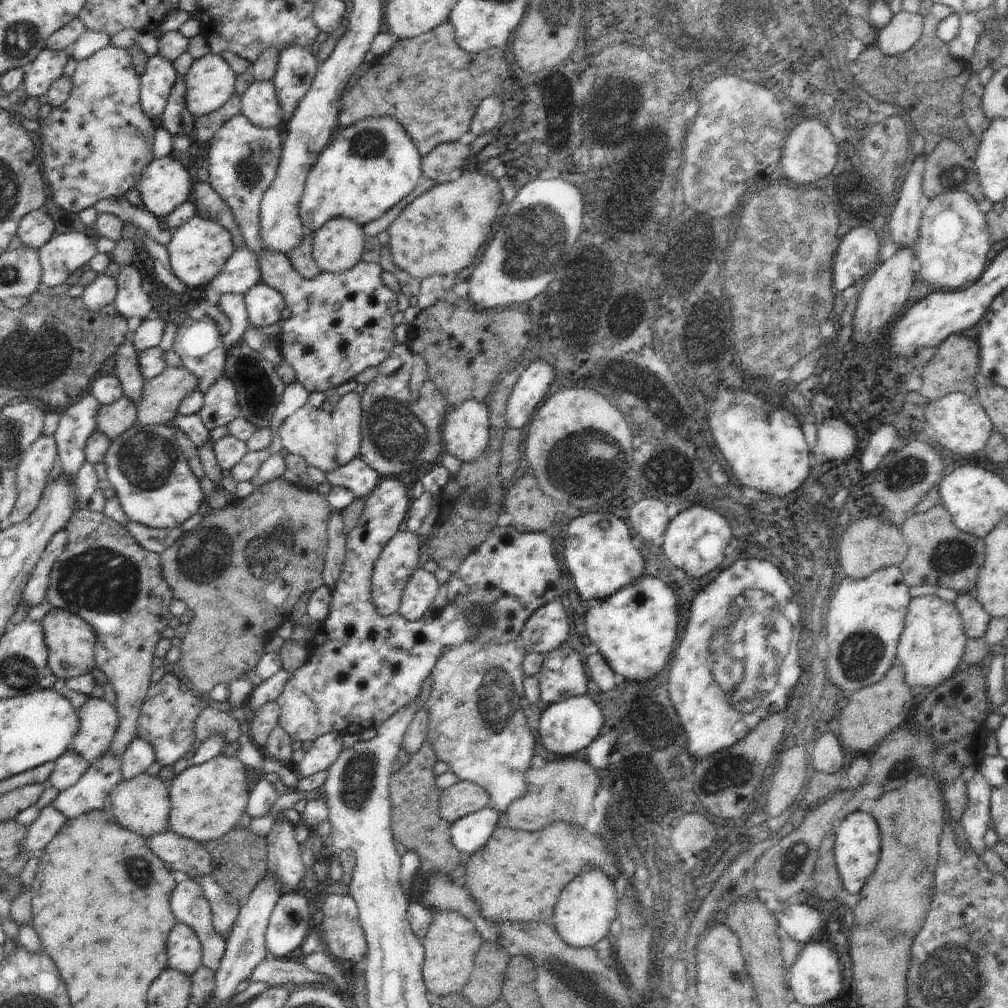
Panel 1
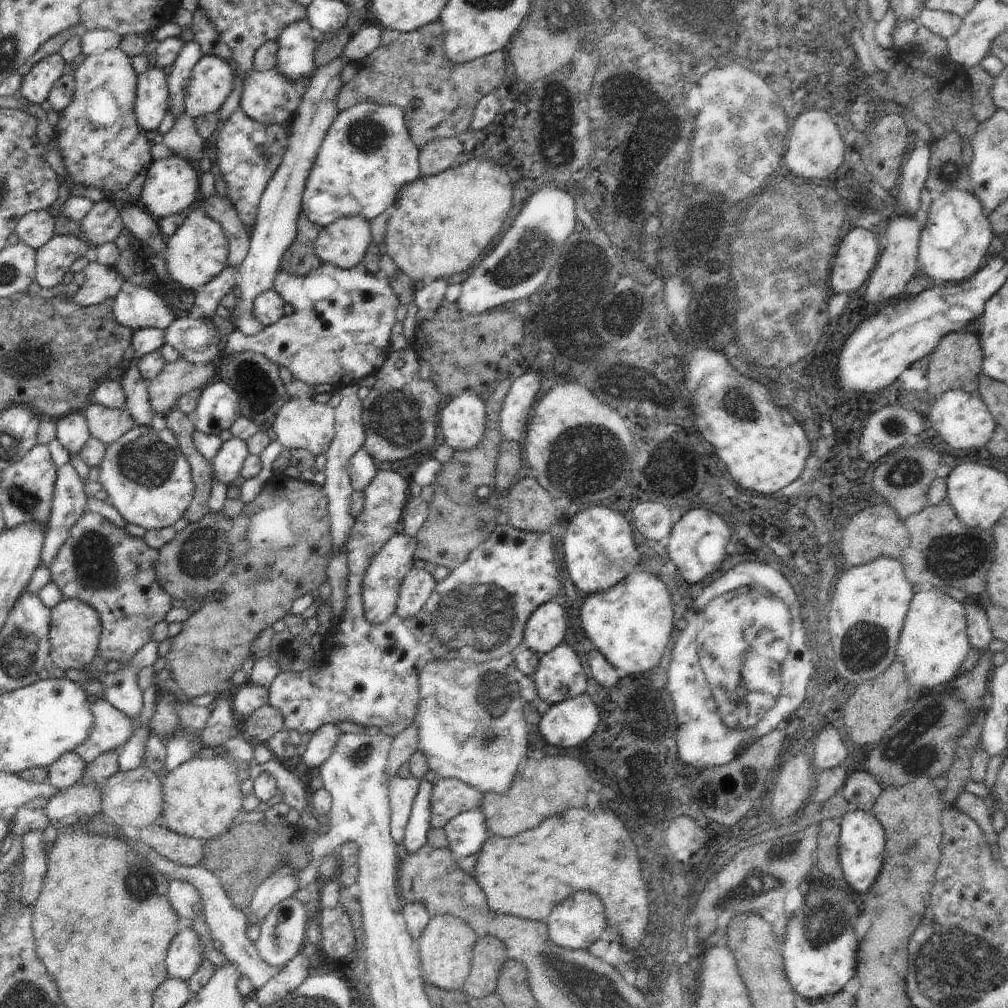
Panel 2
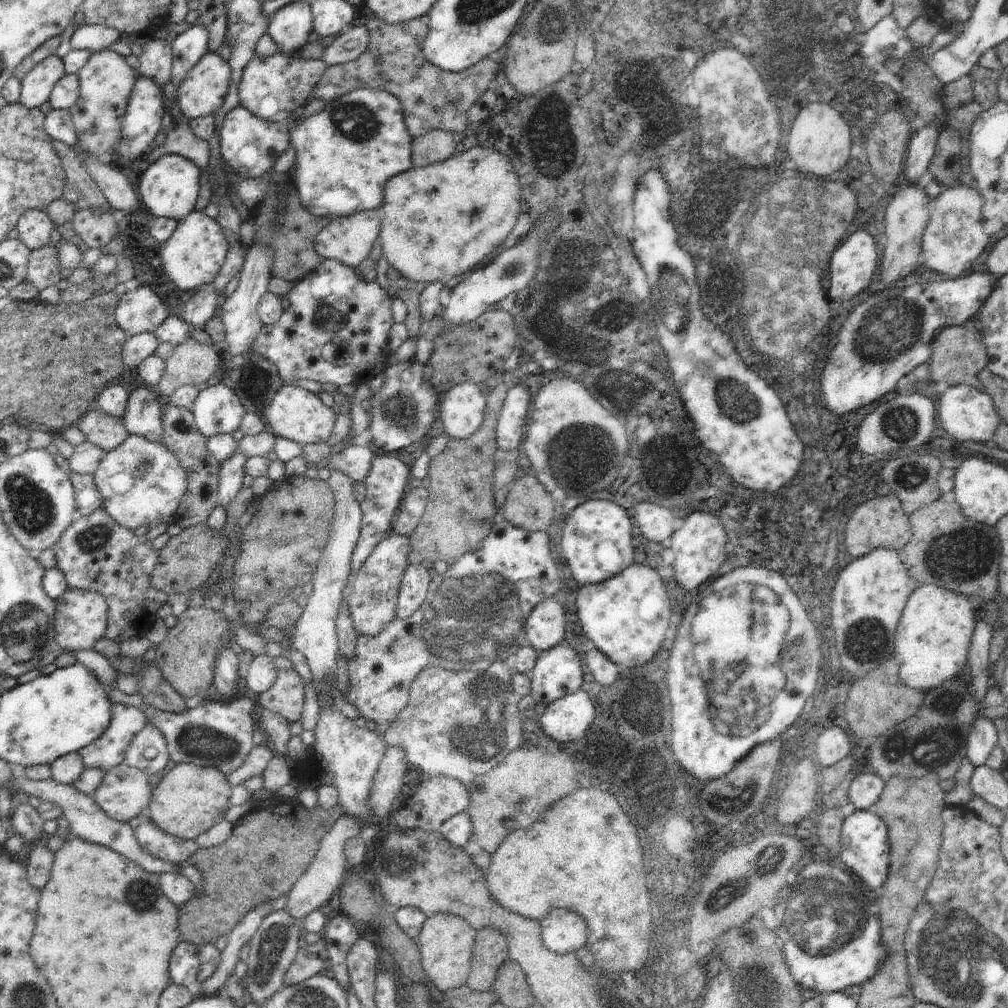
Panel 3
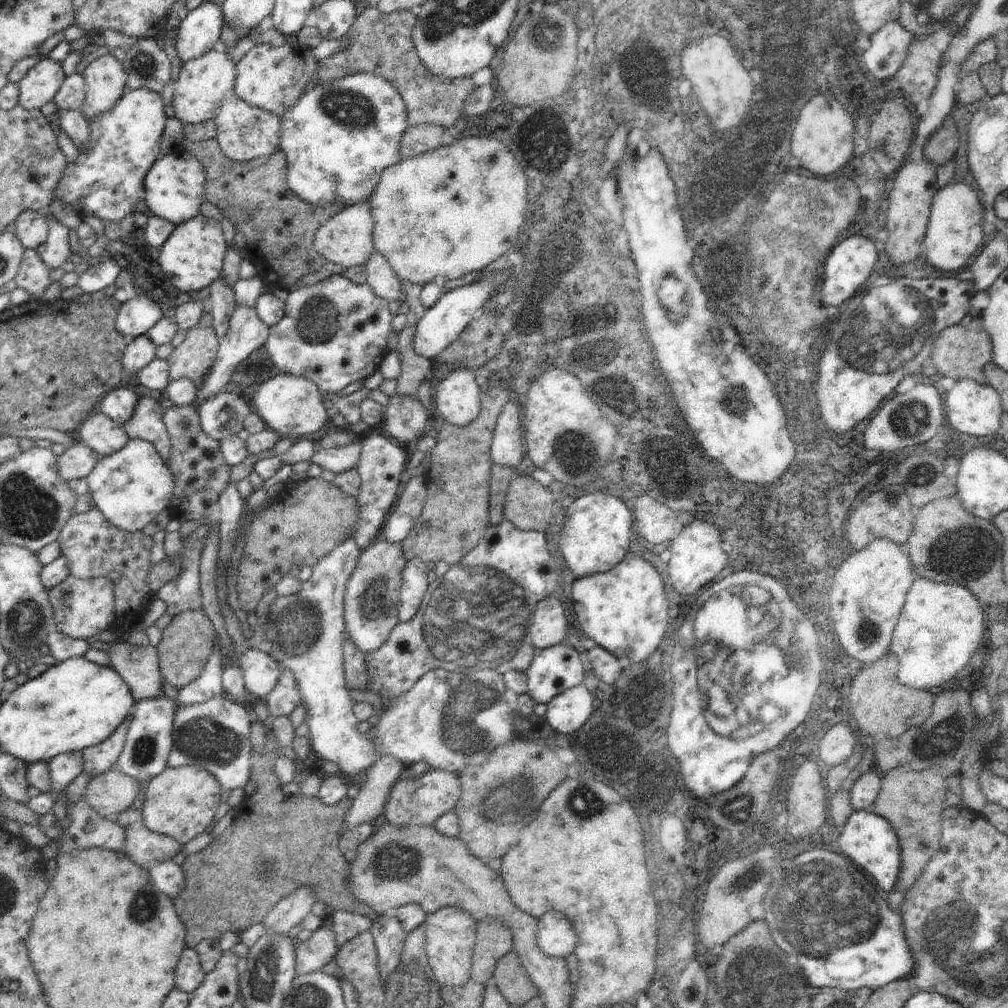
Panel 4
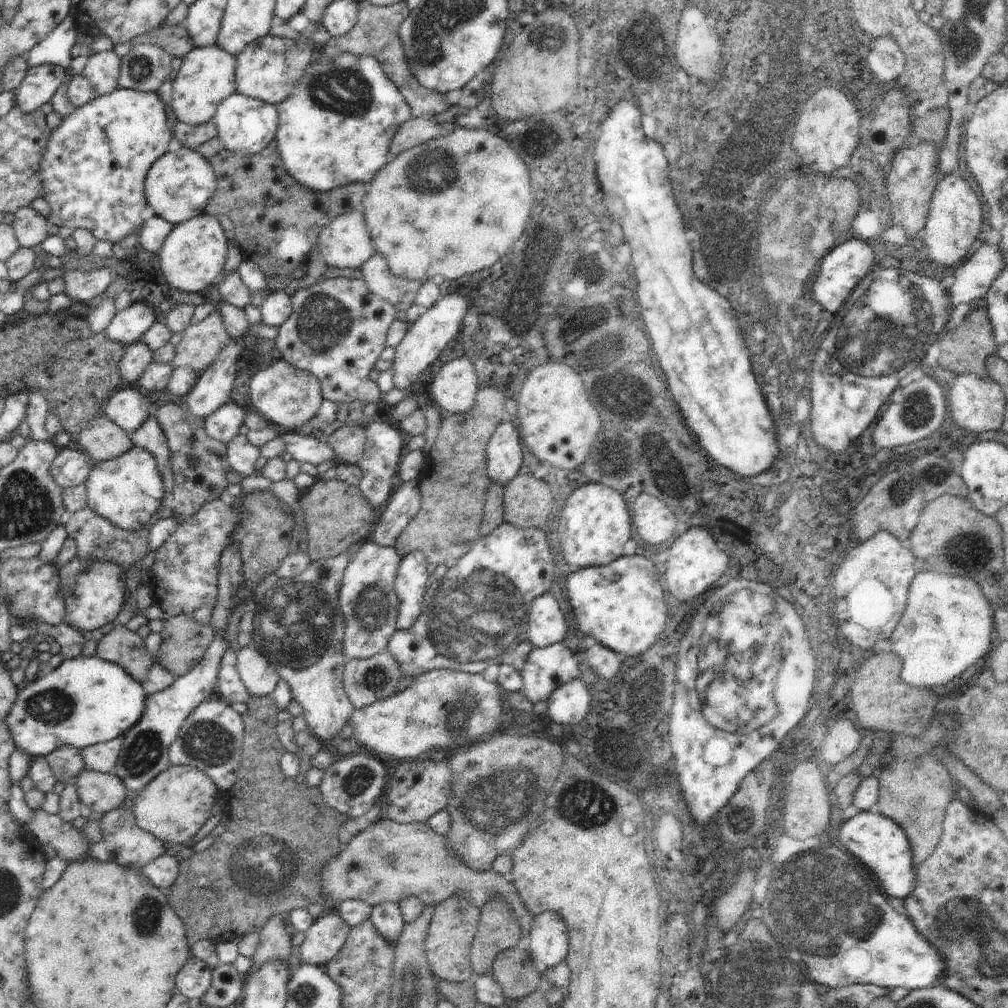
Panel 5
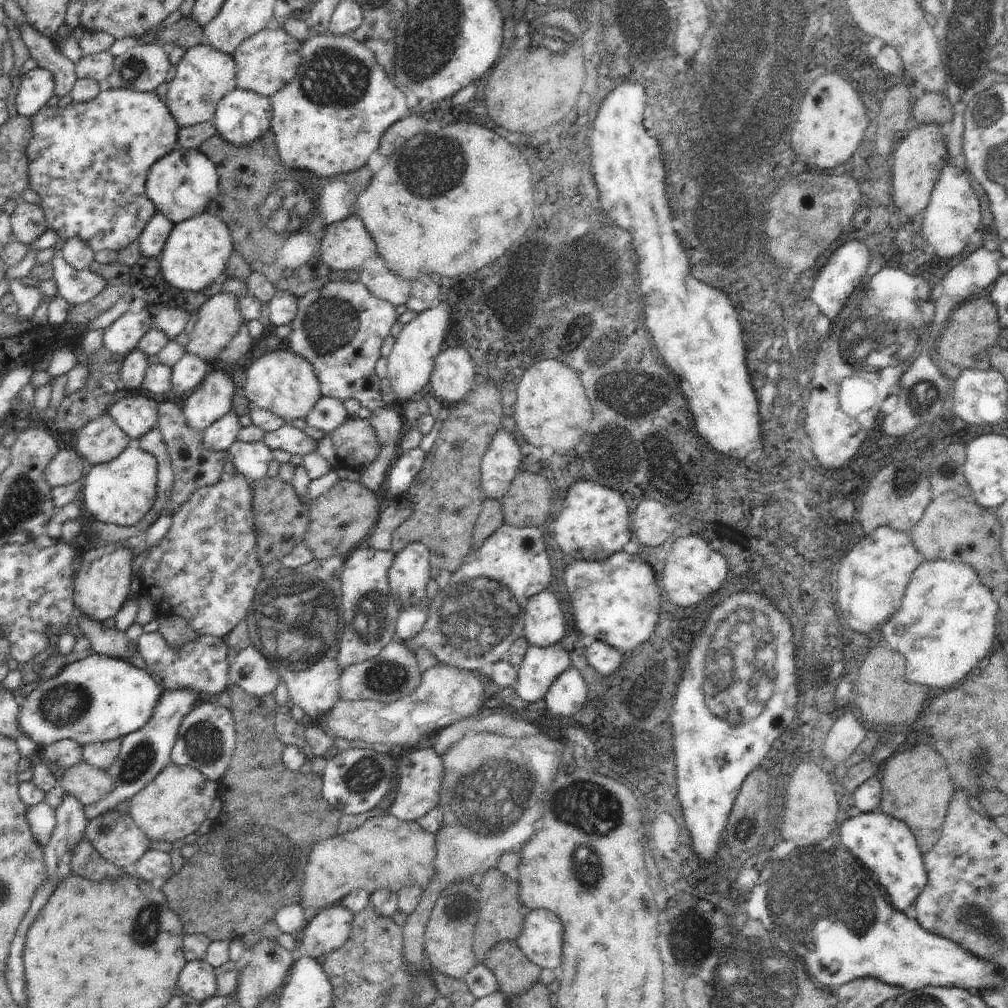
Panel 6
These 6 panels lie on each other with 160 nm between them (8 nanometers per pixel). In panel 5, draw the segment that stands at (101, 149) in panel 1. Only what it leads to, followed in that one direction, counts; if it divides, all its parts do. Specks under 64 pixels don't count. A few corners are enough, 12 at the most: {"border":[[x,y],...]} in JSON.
{"border":[[114,50],[88,55],[80,73],[94,99],[118,88],[121,58]]}

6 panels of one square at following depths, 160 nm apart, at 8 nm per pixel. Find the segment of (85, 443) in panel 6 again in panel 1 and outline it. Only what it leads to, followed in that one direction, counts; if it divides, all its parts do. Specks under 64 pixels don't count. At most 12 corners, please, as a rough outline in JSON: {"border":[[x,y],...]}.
{"border":[[122,396],[101,405],[97,429],[113,441],[137,419],[137,404]]}

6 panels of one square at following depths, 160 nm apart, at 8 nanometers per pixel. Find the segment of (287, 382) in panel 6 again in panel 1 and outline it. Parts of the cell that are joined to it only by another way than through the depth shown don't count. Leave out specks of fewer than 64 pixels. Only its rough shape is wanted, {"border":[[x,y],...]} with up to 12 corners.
{"border":[[304,404],[279,428],[282,447],[322,472],[340,468],[331,412]]}

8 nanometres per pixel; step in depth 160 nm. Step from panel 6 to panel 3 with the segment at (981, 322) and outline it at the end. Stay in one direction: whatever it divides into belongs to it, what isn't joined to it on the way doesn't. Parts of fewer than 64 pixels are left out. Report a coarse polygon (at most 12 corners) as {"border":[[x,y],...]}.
{"border":[[969,324],[940,331],[929,382],[970,385],[989,356],[980,331]]}

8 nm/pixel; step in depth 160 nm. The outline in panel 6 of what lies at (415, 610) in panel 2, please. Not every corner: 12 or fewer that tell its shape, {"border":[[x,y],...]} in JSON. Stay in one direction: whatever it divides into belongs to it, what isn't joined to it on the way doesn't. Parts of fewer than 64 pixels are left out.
{"border":[[429,548],[395,554],[389,587],[399,604],[396,639],[414,638],[431,600]]}

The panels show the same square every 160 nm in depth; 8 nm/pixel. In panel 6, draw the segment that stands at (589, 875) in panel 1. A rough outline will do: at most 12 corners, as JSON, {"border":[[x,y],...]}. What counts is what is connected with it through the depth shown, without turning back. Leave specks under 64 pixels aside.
{"border":[[557,914],[525,917],[520,950],[543,969],[558,966],[564,926]]}

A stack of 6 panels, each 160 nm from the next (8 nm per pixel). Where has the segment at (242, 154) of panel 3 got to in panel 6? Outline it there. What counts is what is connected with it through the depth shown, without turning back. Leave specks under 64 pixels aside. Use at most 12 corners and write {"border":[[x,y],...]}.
{"border":[[236,88],[213,119],[250,146],[272,128],[270,97]]}

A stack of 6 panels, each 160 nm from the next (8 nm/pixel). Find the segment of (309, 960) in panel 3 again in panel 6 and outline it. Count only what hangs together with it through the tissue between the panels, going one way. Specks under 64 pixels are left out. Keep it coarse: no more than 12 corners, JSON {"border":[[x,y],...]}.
{"border":[[341,903],[305,927],[305,957],[321,961],[344,946],[354,914]]}

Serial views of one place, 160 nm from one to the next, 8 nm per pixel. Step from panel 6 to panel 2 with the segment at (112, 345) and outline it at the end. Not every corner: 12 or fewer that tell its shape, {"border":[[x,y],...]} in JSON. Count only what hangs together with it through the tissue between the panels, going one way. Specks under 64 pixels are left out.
{"border":[[129,279],[114,318],[135,331],[177,319],[160,296]]}

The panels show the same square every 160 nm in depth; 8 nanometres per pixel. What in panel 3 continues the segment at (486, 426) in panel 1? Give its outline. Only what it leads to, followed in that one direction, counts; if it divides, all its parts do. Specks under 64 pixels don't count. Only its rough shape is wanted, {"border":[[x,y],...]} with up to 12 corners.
{"border":[[484,386],[447,387],[440,431],[470,438],[483,423]]}

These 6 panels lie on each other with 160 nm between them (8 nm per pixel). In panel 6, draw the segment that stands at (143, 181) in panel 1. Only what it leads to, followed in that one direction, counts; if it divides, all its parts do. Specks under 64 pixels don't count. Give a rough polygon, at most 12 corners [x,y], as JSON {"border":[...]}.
{"border":[[177,147],[150,168],[146,196],[179,224],[219,194],[214,164]]}

